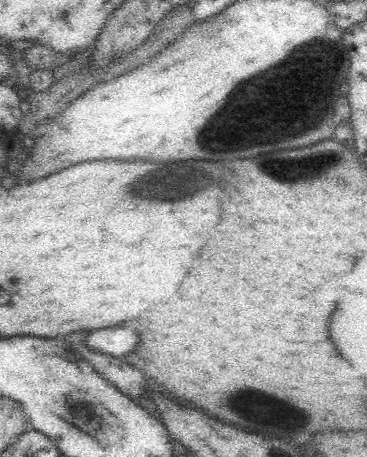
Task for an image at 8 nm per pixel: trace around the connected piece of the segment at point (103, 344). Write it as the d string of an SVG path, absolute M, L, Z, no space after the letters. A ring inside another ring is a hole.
M111 327L111 329L93 331L91 335L87 335L85 343L97 353L105 353L111 357L123 357L123 355L129 355L137 347L139 337L125 327Z

